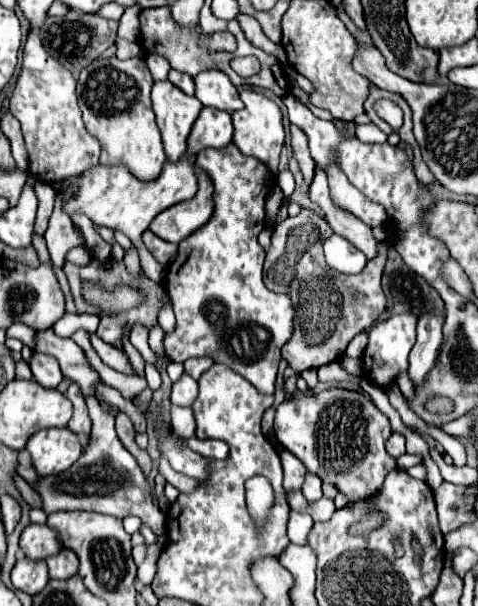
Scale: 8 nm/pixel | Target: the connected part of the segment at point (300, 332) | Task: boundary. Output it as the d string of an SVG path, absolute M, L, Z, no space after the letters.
M303 208L297 216L293 218L285 218L283 222L279 222L271 234L271 246L267 248L267 256L265 256L265 270L263 270L263 282L271 292L277 294L289 294L295 312L297 312L297 326L291 340L287 340L287 344L283 346L283 358L289 362L289 366L295 372L303 372L309 368L319 368L331 362L337 362L343 354L347 344L363 330L371 328L373 322L379 318L379 314L385 310L385 294L381 290L381 272L387 260L387 244L379 246L379 256L369 260L367 266L363 268L363 272L359 272L357 276L347 276L347 274L339 274L335 270L331 270L325 262L323 256L323 242L325 238L329 238L333 234L331 226L327 226L327 220L321 218L317 212Z

